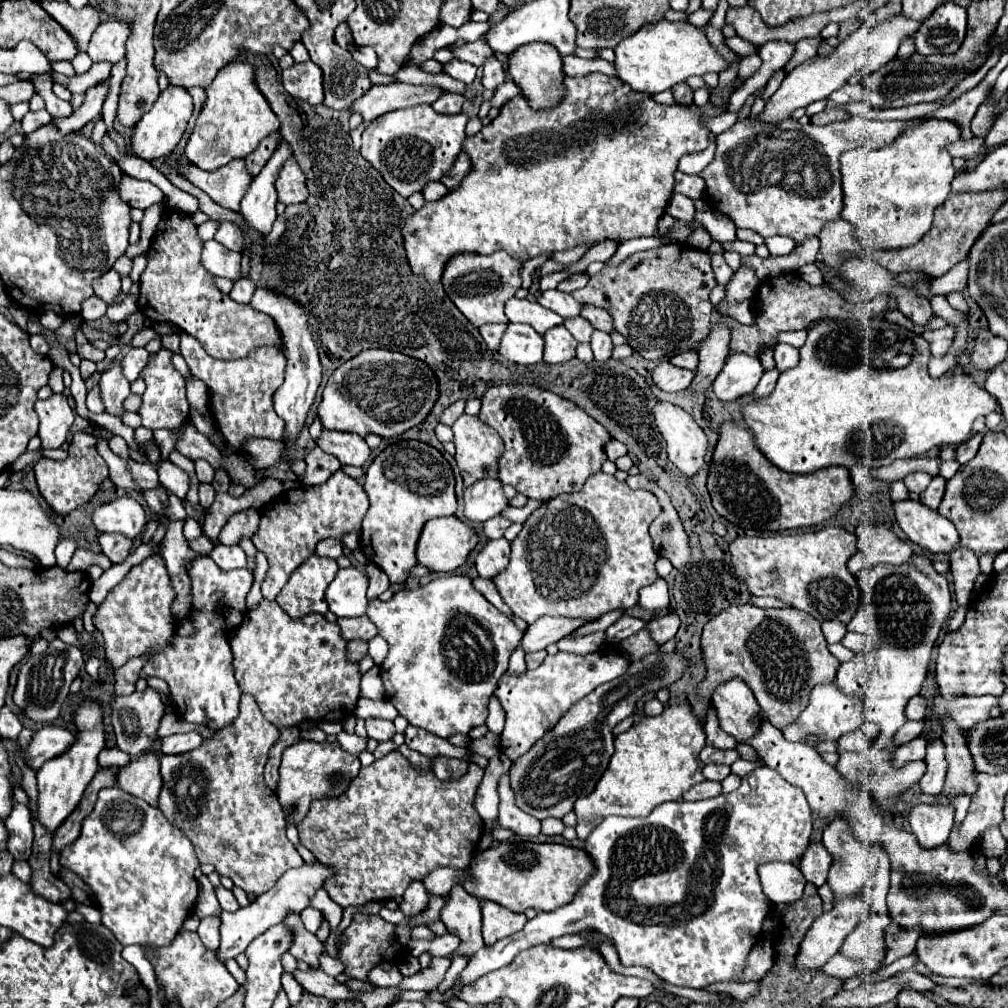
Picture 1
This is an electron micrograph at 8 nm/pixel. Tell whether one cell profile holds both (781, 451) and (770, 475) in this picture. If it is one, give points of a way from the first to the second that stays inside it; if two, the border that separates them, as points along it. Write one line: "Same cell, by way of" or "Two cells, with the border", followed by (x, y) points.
Two cells, with the border (741, 424), (751, 431), (755, 445), (763, 452), (763, 455), (781, 471), (804, 475), (834, 466)

